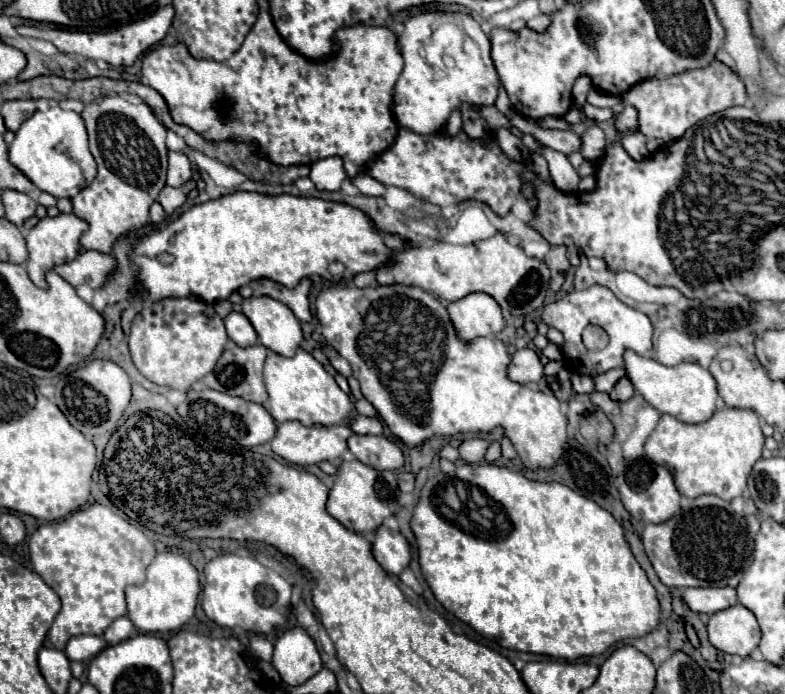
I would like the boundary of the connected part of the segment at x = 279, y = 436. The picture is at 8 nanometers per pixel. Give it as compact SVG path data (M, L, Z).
M280 422L276 424L276 434L270 440L272 452L282 456L286 462L296 464L296 466L308 466L308 464L318 464L322 460L330 460L334 464L340 464L342 454L348 450L348 438L352 436L353 431L349 426L341 424L328 428L306 428L300 422Z

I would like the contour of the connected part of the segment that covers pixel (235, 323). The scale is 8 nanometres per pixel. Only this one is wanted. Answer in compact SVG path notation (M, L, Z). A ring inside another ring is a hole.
M230 312L226 316L226 330L228 330L228 336L240 344L240 346L252 346L258 342L258 336L256 336L256 330L252 328L250 320L242 314L242 312Z

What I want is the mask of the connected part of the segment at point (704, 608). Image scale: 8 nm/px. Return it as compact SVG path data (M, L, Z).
M724 586L724 588L686 588L684 600L690 606L690 610L694 610L698 614L708 614L708 616L738 604L736 590L730 586Z

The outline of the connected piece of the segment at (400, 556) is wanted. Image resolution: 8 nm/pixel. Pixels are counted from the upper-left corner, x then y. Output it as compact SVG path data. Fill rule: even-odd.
M380 526L376 530L372 554L386 572L396 574L396 576L404 572L412 560L412 550L410 550L408 540L400 532L388 530L386 526Z

